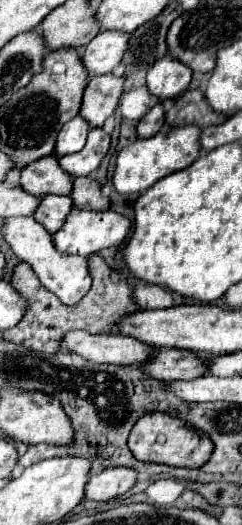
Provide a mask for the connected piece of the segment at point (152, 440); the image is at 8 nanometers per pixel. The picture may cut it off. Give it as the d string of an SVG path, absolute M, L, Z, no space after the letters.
M154 412L142 416L132 432L130 432L130 452L134 454L136 460L140 462L150 462L150 460L170 460L170 462L206 462L210 452L212 452L212 442L204 432L188 428L180 418L174 418L170 414Z

